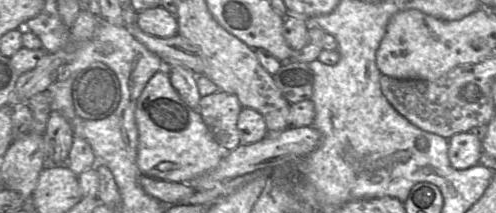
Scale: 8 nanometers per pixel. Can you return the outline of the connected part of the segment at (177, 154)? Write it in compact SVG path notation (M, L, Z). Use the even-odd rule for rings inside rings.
M166 68L153 75L139 96L135 120L139 135L137 164L142 175L189 183L214 169L225 153L198 110L190 108L174 89Z

